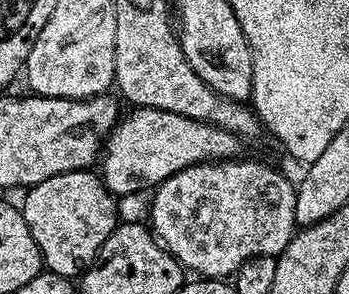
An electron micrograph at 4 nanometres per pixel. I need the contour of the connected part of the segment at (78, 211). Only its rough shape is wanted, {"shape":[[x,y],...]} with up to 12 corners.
{"shape":[[94,170],[33,185],[20,207],[43,265],[81,277],[118,227]]}

